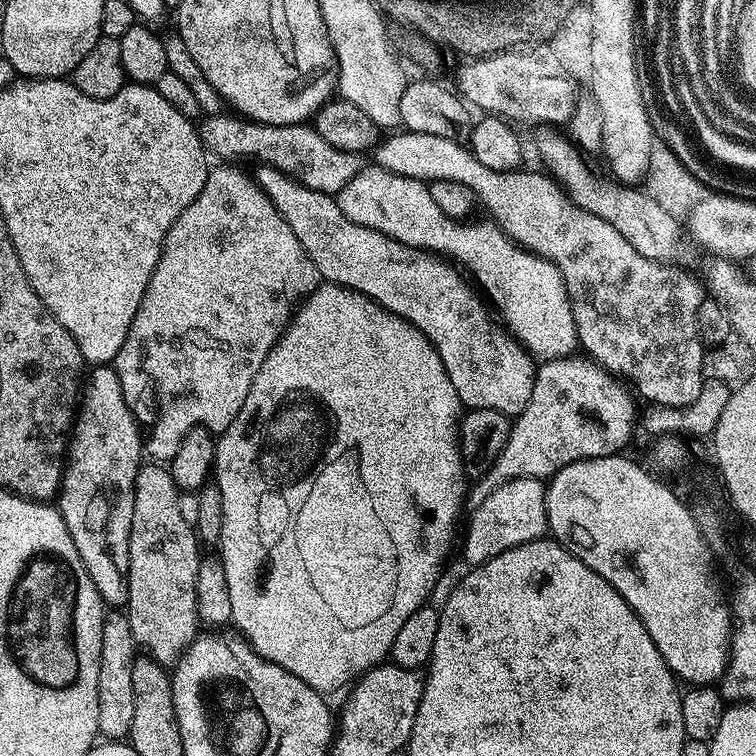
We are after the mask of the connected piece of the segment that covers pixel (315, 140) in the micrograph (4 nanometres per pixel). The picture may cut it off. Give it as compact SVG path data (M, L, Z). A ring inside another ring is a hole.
M208 114L199 121L198 131L205 152L216 156L220 162L257 160L260 166L276 168L291 180L319 192L338 194L358 174L361 157L355 152L343 152L316 132L315 127L303 124L260 124L256 120L241 118L236 114Z

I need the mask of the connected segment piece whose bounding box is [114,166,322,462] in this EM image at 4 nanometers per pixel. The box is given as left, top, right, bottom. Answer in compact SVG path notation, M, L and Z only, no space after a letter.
M236 166L216 167L209 171L206 186L202 186L198 198L194 198L194 202L190 202L190 206L186 206L186 210L178 214L174 226L170 226L160 257L154 266L154 274L138 306L138 314L134 314L134 322L130 322L130 334L126 334L126 342L122 342L122 350L118 350L114 361L118 382L122 382L122 394L126 398L126 406L130 406L137 424L146 433L142 440L143 451L147 455L149 452L152 455L149 457L156 462L172 461L174 454L178 454L178 445L182 443L182 438L186 438L186 434L190 434L192 428L207 428L213 434L228 429L230 422L238 418L238 410L242 410L246 402L246 394L250 394L254 374L258 374L262 362L266 362L266 354L270 354L270 350L280 340L280 335L288 327L301 301L322 283L314 262L310 262L310 258L302 250L302 242L294 238L294 230L286 226L286 218L278 214L274 202L260 189L255 179L249 173L247 176L246 173L239 172L236 169L239 167Z

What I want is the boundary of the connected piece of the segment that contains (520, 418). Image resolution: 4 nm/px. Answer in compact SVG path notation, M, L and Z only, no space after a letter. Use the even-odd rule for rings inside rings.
M580 354L564 356L561 360L543 361L536 369L534 391L530 393L530 402L526 402L526 410L522 410L512 420L510 438L506 446L500 451L496 461L488 467L488 472L473 483L476 484L473 488L471 485L467 489L467 507L472 510L478 508L494 490L498 490L508 480L530 478L544 482L555 476L558 470L579 460L623 453L628 439L632 436L633 396L633 393L623 386L625 387L617 377L601 368L595 360Z

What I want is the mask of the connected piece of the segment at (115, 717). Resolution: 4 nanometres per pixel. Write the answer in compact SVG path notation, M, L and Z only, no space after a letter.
M112 610L102 622L102 658L98 666L98 726L99 735L112 742L127 737L130 722L134 722L134 682L130 675L132 663L138 655L138 645L130 630L127 615Z

